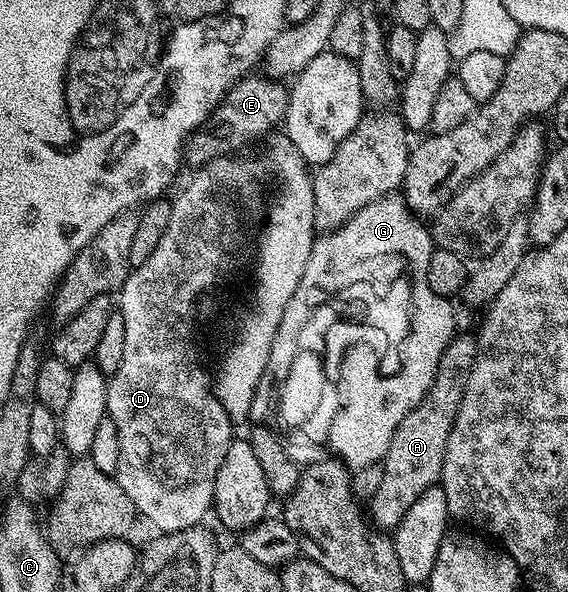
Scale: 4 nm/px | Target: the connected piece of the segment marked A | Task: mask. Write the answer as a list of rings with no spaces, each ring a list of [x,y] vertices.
[[[454,333],[439,360],[435,380],[425,391],[423,400],[395,428],[391,444],[383,459],[383,480],[379,492],[368,499],[367,514],[374,527],[389,532],[403,520],[407,508],[432,486],[438,485],[443,468],[443,452],[447,452],[447,436],[457,419],[459,404],[471,376],[471,368],[477,359],[477,339],[471,333]]]

